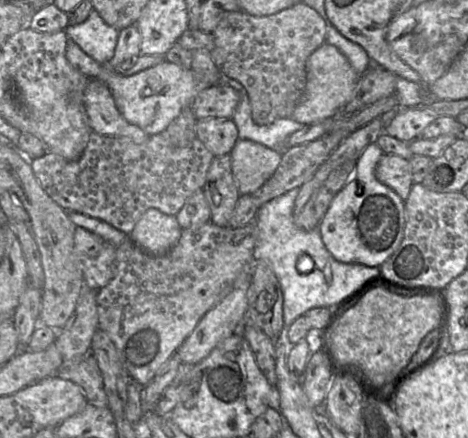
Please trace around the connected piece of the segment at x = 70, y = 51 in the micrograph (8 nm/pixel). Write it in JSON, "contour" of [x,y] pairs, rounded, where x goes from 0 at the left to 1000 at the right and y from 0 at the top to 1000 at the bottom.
{"contour":[[[147,87],[143,89],[141,132],[162,160],[192,180],[207,180],[226,192],[265,269],[299,290],[318,311],[346,304],[389,249],[408,240],[421,215],[438,203],[429,201],[408,155],[387,153],[355,135],[284,171],[265,171],[237,158],[229,146],[207,144]]]}

